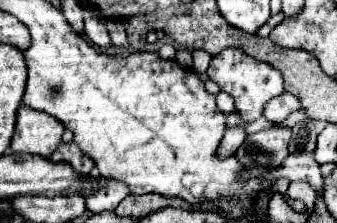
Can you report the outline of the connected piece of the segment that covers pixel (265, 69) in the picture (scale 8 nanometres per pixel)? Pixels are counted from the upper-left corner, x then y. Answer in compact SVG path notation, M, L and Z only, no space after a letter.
M227 47L219 55L211 59L211 65L207 69L207 77L219 85L221 91L229 93L235 99L237 113L241 115L243 121L255 121L263 115L263 109L269 99L281 95L285 91L283 87L283 75L279 69L275 69L269 63L261 63L241 51L239 47Z

